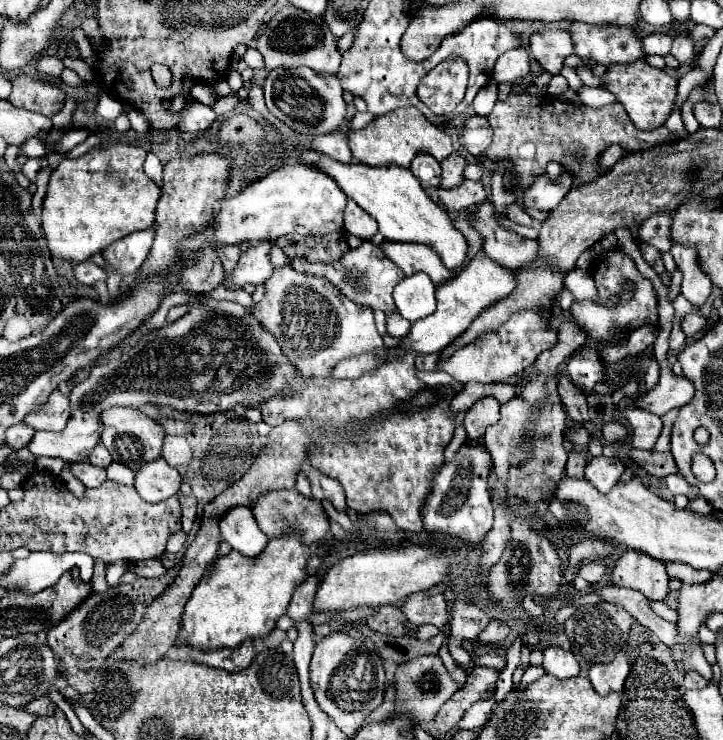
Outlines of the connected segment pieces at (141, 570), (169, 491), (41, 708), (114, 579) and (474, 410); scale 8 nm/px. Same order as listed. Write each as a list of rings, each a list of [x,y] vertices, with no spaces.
[[[147,559],[147,561],[141,561],[141,563],[131,563],[129,565],[129,571],[137,573],[139,577],[163,577],[167,573],[167,569],[163,567],[163,563],[159,559]]]
[[[163,457],[143,465],[135,473],[135,489],[147,503],[159,503],[179,493],[181,475]]]
[[[43,695],[43,697],[35,699],[35,701],[31,701],[29,705],[25,705],[25,709],[29,713],[35,713],[35,715],[53,715],[55,709],[57,709],[57,705],[47,695]]]
[[[118,561],[113,563],[108,563],[106,565],[106,581],[111,587],[118,586],[118,583],[121,577],[124,575],[124,572],[127,572],[127,568],[121,566],[121,562],[118,564]]]
[[[483,397],[477,403],[473,403],[463,417],[463,427],[467,431],[467,437],[481,439],[485,435],[485,429],[499,421],[499,407],[501,405],[495,397]]]

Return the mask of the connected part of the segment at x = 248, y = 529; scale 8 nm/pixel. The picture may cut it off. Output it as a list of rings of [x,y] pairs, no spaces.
[[[243,505],[233,507],[219,519],[219,531],[223,541],[247,557],[259,555],[267,545],[267,537],[259,531],[251,509]]]

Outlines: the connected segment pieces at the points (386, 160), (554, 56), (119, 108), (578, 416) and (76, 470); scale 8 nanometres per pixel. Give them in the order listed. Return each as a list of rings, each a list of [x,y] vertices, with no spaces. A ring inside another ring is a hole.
[[[405,107],[399,111],[391,111],[387,115],[381,115],[373,119],[367,127],[351,131],[349,135],[349,147],[357,161],[365,165],[397,165],[403,169],[409,169],[411,159],[419,153],[429,153],[437,161],[447,159],[453,153],[451,137],[425,119],[425,115],[415,107]]]
[[[541,29],[533,33],[529,47],[533,59],[553,75],[561,71],[563,59],[573,53],[573,43],[569,33],[565,35],[565,31],[557,31],[557,29]],[[565,41],[567,41],[567,51],[563,49]]]
[[[101,93],[99,103],[97,103],[97,107],[95,107],[95,113],[97,113],[97,115],[101,115],[103,119],[107,119],[107,121],[115,121],[115,119],[117,119],[117,115],[119,115],[119,113],[123,113],[123,105],[121,105],[121,101],[113,99],[111,95]]]
[[[559,377],[559,395],[561,395],[561,403],[567,409],[567,415],[577,421],[577,423],[587,423],[589,415],[587,415],[587,399],[585,395],[567,379],[567,377]]]
[[[89,461],[83,463],[73,463],[71,465],[73,475],[85,485],[85,487],[99,487],[105,483],[105,469],[103,467],[91,467]]]

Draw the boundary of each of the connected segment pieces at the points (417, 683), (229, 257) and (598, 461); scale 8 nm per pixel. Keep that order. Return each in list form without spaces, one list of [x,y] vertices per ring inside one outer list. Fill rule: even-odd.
[[[423,655],[423,657],[415,657],[411,661],[401,663],[397,667],[393,683],[395,683],[395,689],[397,689],[397,709],[395,709],[395,713],[407,713],[417,723],[431,721],[437,715],[439,707],[457,691],[457,685],[451,679],[451,675],[447,673],[439,655]]]
[[[239,245],[217,247],[217,255],[219,255],[221,263],[223,263],[225,273],[229,273],[229,271],[231,271],[231,269],[237,265],[237,259],[239,259],[239,255],[241,255],[241,249],[239,249]]]
[[[591,457],[585,467],[585,479],[589,479],[601,493],[607,493],[625,473],[625,469],[627,463],[619,457]]]

